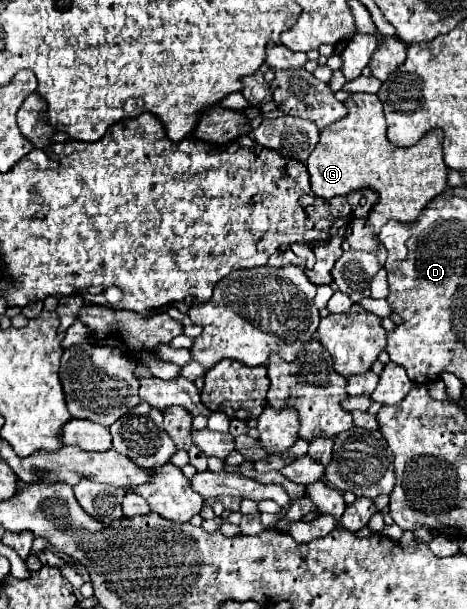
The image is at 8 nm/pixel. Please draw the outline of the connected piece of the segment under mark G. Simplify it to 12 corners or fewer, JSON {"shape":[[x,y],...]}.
{"shape":[[352,93],[306,161],[332,199],[376,189],[414,221],[446,189],[442,129],[388,143],[378,95]]}

